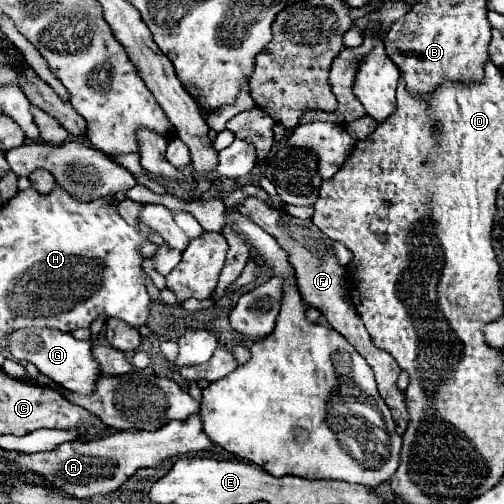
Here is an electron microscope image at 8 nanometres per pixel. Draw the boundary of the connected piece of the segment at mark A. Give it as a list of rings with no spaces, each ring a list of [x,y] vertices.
[[[192,415],[186,421],[168,423],[156,431],[120,431],[106,437],[98,437],[92,441],[68,441],[58,445],[52,451],[22,455],[22,453],[6,453],[12,461],[20,465],[20,471],[34,471],[46,477],[46,481],[72,497],[90,499],[92,495],[106,495],[116,491],[130,475],[134,475],[140,467],[154,467],[160,461],[184,455],[184,453],[200,453],[208,451],[214,443],[206,437],[202,429],[202,421],[198,415]]]

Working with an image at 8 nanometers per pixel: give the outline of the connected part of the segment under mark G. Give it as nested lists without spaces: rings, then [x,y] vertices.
[[[20,329],[6,337],[6,349],[18,363],[34,363],[38,371],[68,391],[90,393],[100,375],[98,363],[92,359],[92,341],[76,341],[72,335],[54,329]]]

